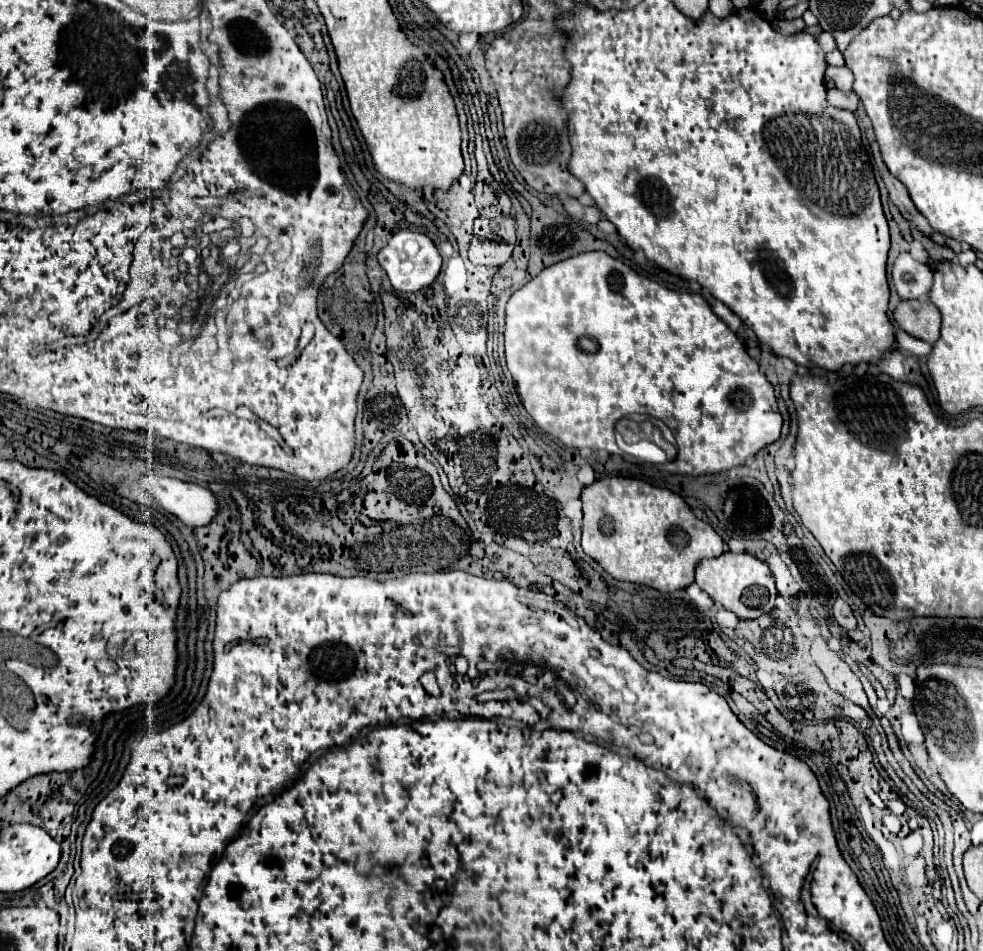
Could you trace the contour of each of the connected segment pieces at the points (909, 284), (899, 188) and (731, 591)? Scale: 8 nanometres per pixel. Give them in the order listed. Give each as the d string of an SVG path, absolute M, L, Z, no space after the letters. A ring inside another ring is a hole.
M901 252L893 264L893 288L895 292L907 300L907 298L925 298L933 276L931 276L931 268L925 264L919 264L917 260L913 260L907 252Z
M871 142L871 152L873 152L873 156L875 156L875 164L877 164L877 168L879 168L879 174L881 174L883 182L885 182L885 186L887 186L887 190L889 190L891 202L901 210L901 214L903 214L913 226L917 226L925 236L931 236L933 230L931 230L931 226L927 226L927 220L915 210L915 204L911 202L911 198L909 198L909 194L907 194L907 188L905 188L895 176L891 176L891 172L889 172L887 166L883 164L877 142Z
M725 552L721 554L719 558L711 558L711 560L703 560L697 564L697 570L695 570L695 582L699 584L699 588L703 592L707 592L717 604L725 606L727 610L735 612L739 618L747 620L747 618L757 618L765 612L771 610L773 606L773 600L775 600L775 584L773 584L773 578L771 578L771 572L769 572L769 566L761 560L757 560L753 554L733 554L733 552ZM749 586L759 586L759 588L765 588L767 594L763 594L763 604L757 606L757 608L751 608L743 602L743 592L749 588Z

